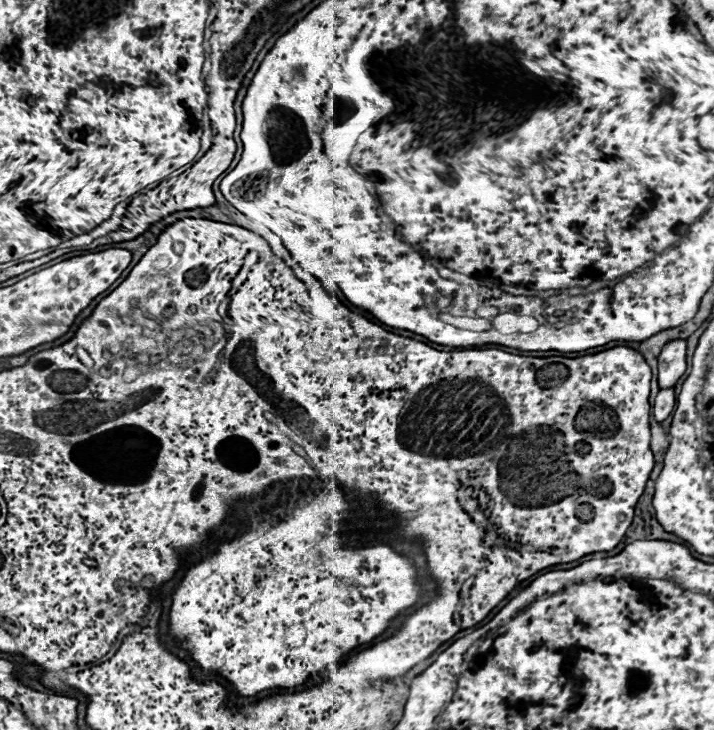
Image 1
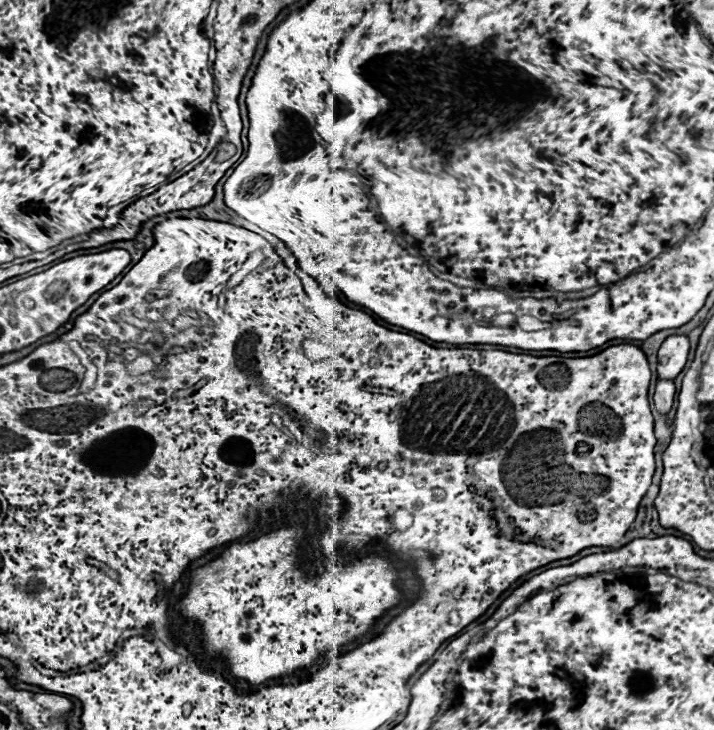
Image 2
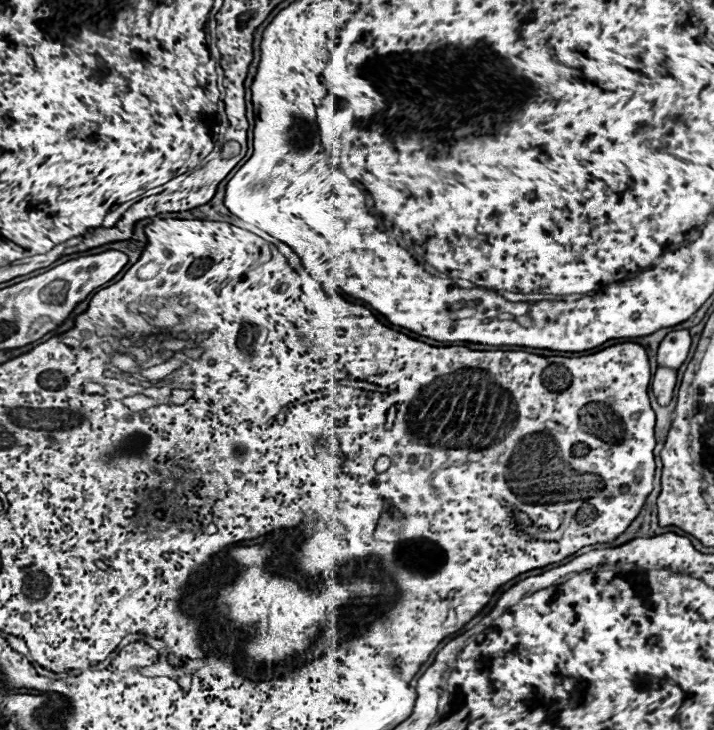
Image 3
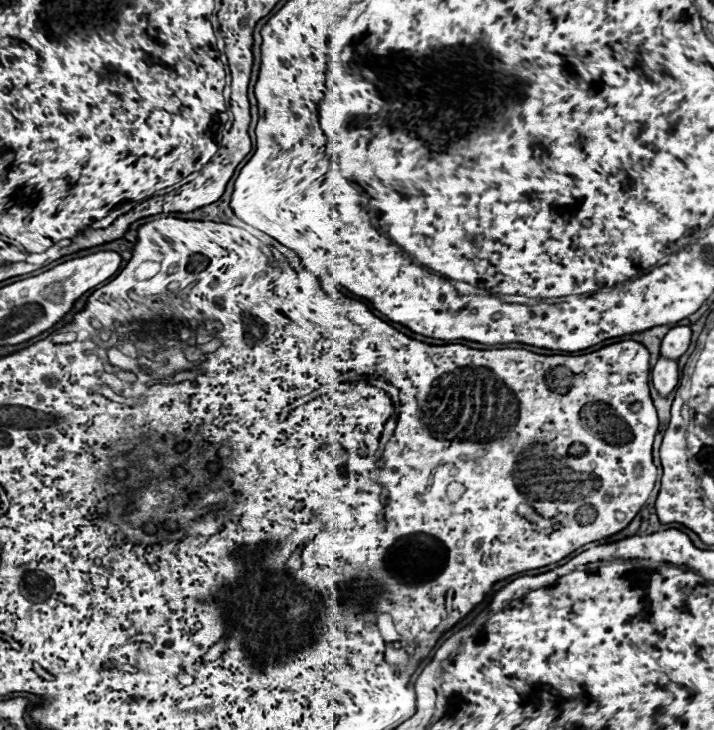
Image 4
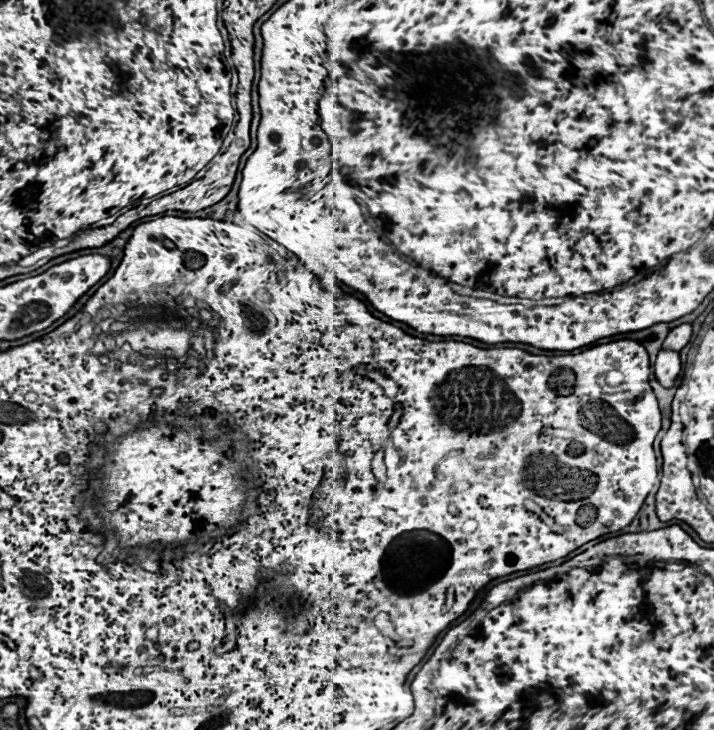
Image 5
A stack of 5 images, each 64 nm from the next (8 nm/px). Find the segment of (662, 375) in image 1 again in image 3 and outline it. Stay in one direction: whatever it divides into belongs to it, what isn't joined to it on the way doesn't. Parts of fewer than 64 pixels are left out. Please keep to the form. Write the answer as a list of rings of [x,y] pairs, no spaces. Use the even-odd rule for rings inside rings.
[[[672,330],[660,342],[658,348],[658,364],[666,368],[678,370],[680,364],[686,360],[690,348],[690,332],[688,330]]]

